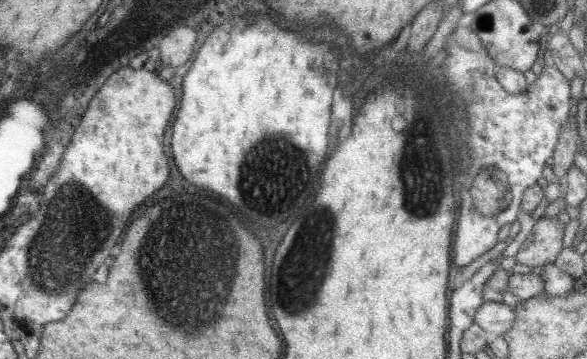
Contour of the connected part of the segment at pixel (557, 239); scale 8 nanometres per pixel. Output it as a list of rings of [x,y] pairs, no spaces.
[[[540,217],[519,247],[514,263],[529,267],[552,263],[563,250],[561,237],[564,225],[556,217]]]

